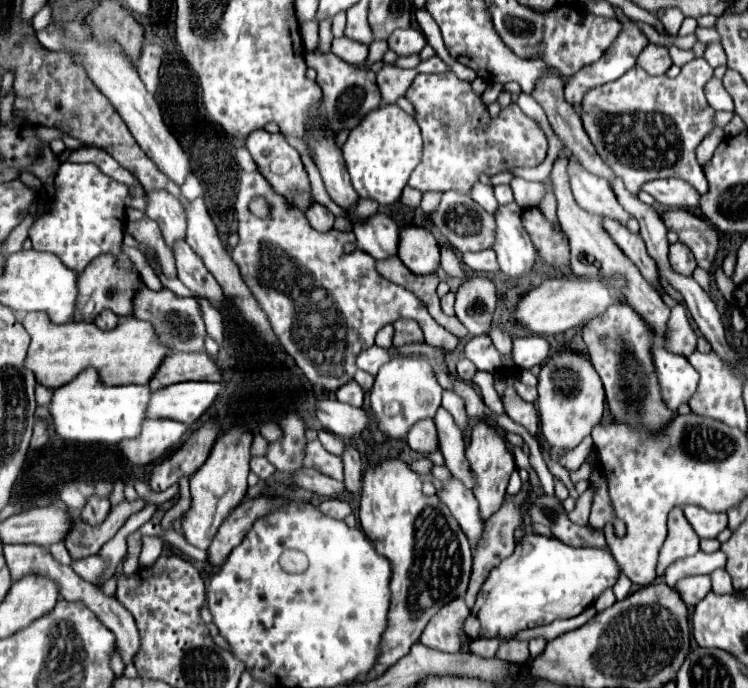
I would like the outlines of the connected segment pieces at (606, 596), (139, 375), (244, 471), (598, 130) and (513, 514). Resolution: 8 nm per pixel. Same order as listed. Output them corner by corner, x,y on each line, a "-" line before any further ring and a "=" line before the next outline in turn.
606,588
606,590
604,590
604,594
594,602
594,606
596,606
596,610
600,612
600,610
606,610
608,606
612,606
614,602
616,602
616,598
614,598
612,588
=
28,312
24,314
22,324
32,338
24,366
34,372
38,384
48,388
68,384
72,376
78,376
78,372
82,372
88,366
96,368
104,384
112,386
148,384
160,360
170,352
168,348
156,344
156,334
152,332
152,324
136,318
126,318
110,332
96,328
96,324
84,324
84,322
52,324
48,322
46,312
=
234,424
230,426
212,446
208,460
202,464
202,468
190,476
190,492
192,492
192,506
186,514
186,520
182,524
184,538
192,546
210,546
212,536
224,522
224,518
230,514
232,508
236,508
244,494
246,494
246,480
250,472
250,446
252,446
252,434
246,426
=
694,58
684,64
676,78
668,76
648,76
642,68
634,66
622,78
606,82
602,86
590,88
582,98
582,124
594,144
598,156
614,170
618,178
624,180
624,186
638,194
640,186
656,178
682,178
690,182
700,194
708,192
708,182
702,172
702,166
696,160
696,146
704,136
714,128
712,116
714,110
704,98
704,84
712,78
712,66
704,58
=
523,482
520,492
518,492
516,496
506,496
502,508
500,508
492,518
486,520
486,530
484,530
484,536
482,536
476,552
474,552
472,576
470,576
468,592
466,592
466,596
464,596
464,600
466,600
466,604
468,604
470,608
472,608
472,604
474,604
474,600
476,600
476,594
480,592
484,580
488,578
490,570
492,570
494,566
498,566
504,558
508,558
508,556
514,552
514,546
516,546
516,542
514,542
514,530
516,530
518,526
522,526
522,512
524,512
524,506
526,506
529,498
527,488
528,482

